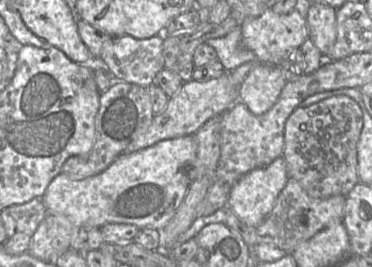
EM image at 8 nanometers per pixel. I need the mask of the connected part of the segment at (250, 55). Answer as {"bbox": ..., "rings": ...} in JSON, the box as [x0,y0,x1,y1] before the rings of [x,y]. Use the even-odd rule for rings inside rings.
{"bbox":[206,27,256,72],"rings":[[[238,27],[223,37],[206,41],[206,44],[215,49],[217,60],[222,63],[225,72],[256,59],[255,54],[244,47],[241,40],[241,29]]]}

